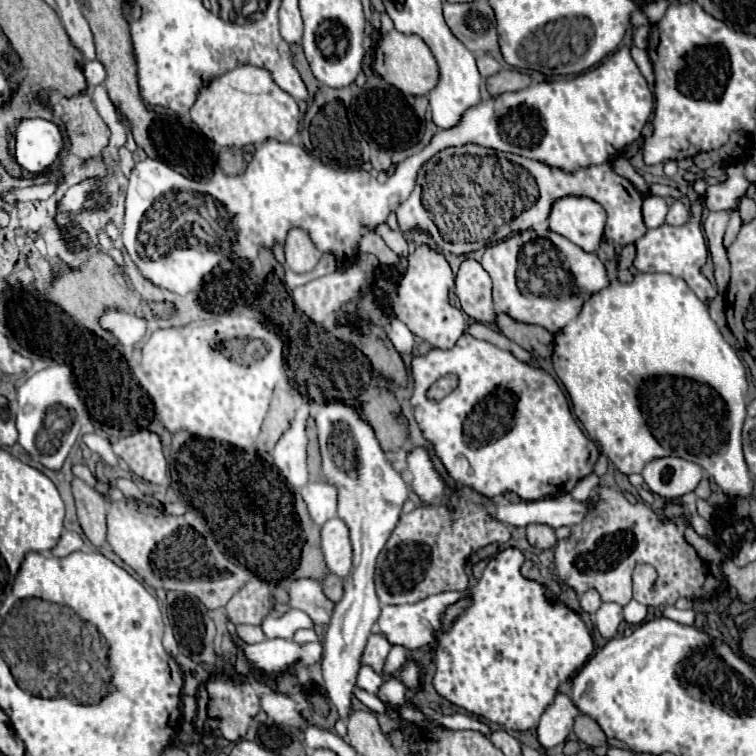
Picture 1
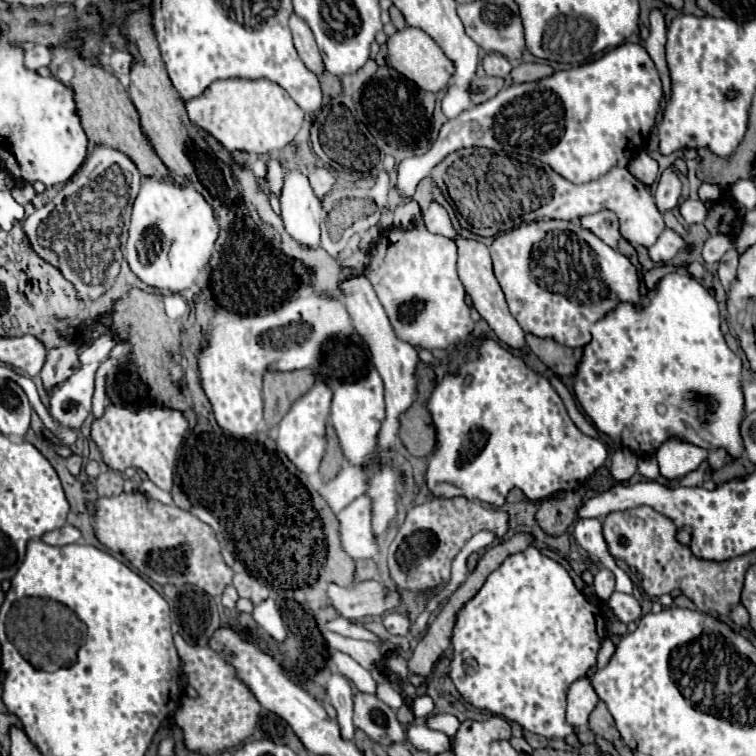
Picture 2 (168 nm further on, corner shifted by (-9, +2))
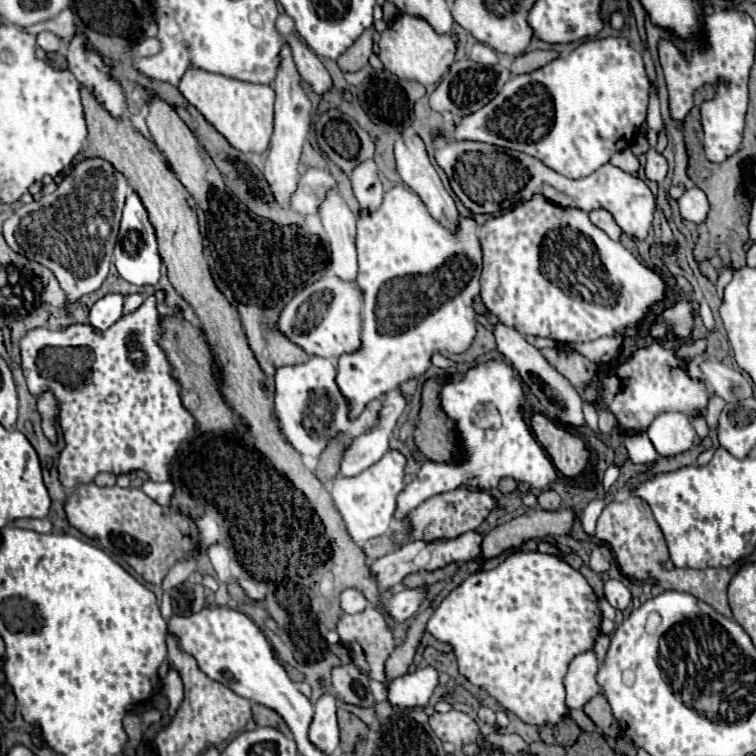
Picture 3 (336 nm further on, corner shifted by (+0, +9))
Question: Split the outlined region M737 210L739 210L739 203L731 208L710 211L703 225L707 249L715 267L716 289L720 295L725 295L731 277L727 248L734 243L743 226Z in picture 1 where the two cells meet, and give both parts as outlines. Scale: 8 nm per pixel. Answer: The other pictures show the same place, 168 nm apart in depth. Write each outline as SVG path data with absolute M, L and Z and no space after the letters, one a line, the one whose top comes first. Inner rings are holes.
M739 203L731 208L710 211L703 225L707 249L715 267L716 289L720 295L725 295L731 277L730 262L727 249L723 245L723 237L730 221L730 215L733 215L733 212L737 210L739 210Z
M735 211L733 212L733 215L730 215L730 221L723 237L723 245L725 249L729 248L729 246L734 243L736 237L738 237L741 226L743 226L743 222L740 214L738 211Z

